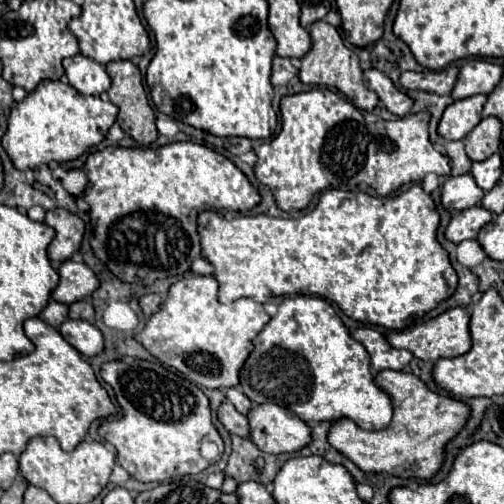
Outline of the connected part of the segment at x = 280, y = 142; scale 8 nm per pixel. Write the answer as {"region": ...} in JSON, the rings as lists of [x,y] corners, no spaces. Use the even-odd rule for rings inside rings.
{"region":[[[317,88],[317,90],[285,96],[281,100],[283,128],[281,128],[279,136],[275,136],[269,144],[255,146],[255,156],[257,156],[255,178],[273,192],[275,202],[281,210],[291,212],[291,210],[303,210],[311,202],[315,192],[323,192],[327,188],[353,190],[355,186],[365,182],[371,188],[375,188],[375,192],[379,196],[387,196],[403,184],[423,180],[423,176],[429,172],[449,176],[449,170],[451,170],[449,160],[431,148],[429,130],[427,130],[429,118],[431,116],[427,112],[417,112],[417,114],[409,114],[409,116],[403,116],[397,120],[373,122],[373,124],[369,124],[369,130],[367,130],[363,112],[359,112],[347,98],[343,98],[341,94],[337,94],[333,90]],[[305,182],[309,182],[307,184],[309,192],[305,192],[305,188],[301,188],[301,184],[305,184]]]}

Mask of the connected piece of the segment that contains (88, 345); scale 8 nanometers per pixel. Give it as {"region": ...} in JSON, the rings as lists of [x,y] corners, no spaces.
{"region":[[[67,318],[59,326],[61,336],[81,352],[81,356],[91,358],[95,354],[103,352],[103,336],[99,328],[87,320],[71,320]]]}

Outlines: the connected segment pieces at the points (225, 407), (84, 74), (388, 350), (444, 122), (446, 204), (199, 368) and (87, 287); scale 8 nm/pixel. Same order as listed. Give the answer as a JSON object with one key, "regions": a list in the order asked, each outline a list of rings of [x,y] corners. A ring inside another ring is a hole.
{"regions":[[[[225,400],[225,402],[219,406],[217,418],[219,418],[219,422],[221,422],[231,434],[237,434],[237,436],[243,436],[243,438],[249,436],[249,422],[247,422],[247,418],[245,418],[243,414],[239,414],[239,412],[233,408],[231,402]]],[[[71,56],[63,60],[63,68],[65,68],[65,78],[67,82],[79,90],[81,94],[91,94],[91,96],[101,96],[109,90],[111,86],[111,78],[105,72],[105,66],[83,56]]],[[[357,328],[351,336],[357,342],[361,342],[365,346],[365,350],[369,352],[369,356],[371,356],[371,370],[373,372],[381,372],[385,368],[403,370],[413,358],[413,354],[409,350],[393,348],[385,340],[385,336],[379,334],[377,330],[373,330],[373,328]]],[[[477,94],[453,102],[445,108],[437,132],[445,140],[463,140],[481,122],[481,108],[485,106],[485,100],[487,96]]],[[[471,174],[451,176],[441,186],[441,204],[449,212],[465,210],[465,208],[473,208],[473,204],[479,204],[483,194],[485,192],[475,184]]],[[[193,276],[175,282],[159,310],[147,320],[135,340],[155,358],[179,370],[187,380],[205,388],[231,388],[239,384],[239,370],[253,350],[253,338],[269,322],[263,304],[239,298],[229,304],[217,300],[213,276]]],[[[65,260],[57,268],[57,272],[59,272],[59,284],[51,292],[51,298],[57,302],[73,304],[73,302],[85,300],[99,288],[97,276],[83,262]]]]}

